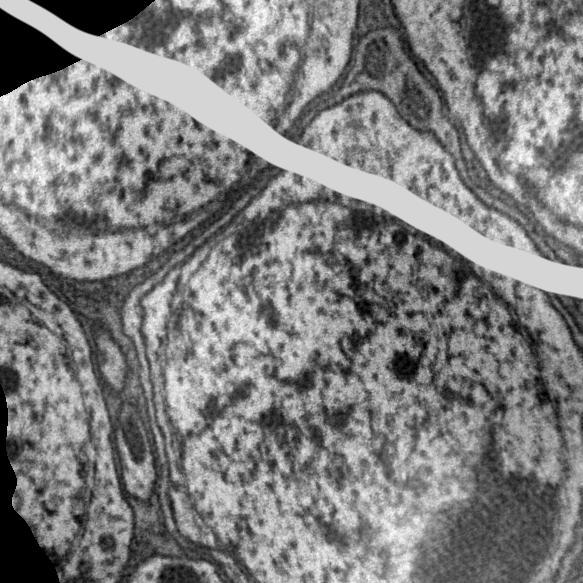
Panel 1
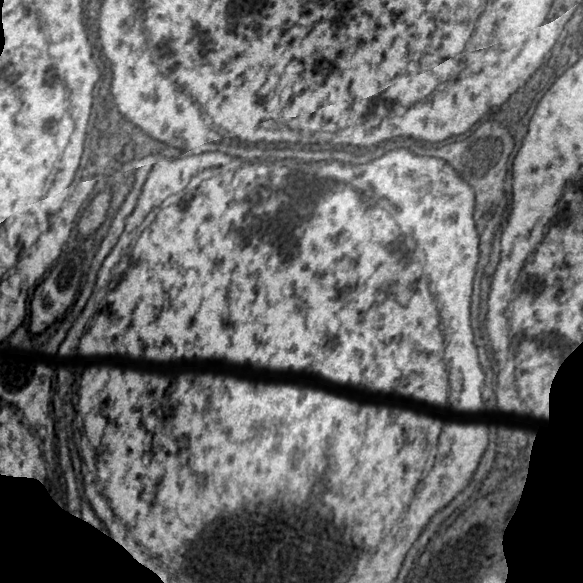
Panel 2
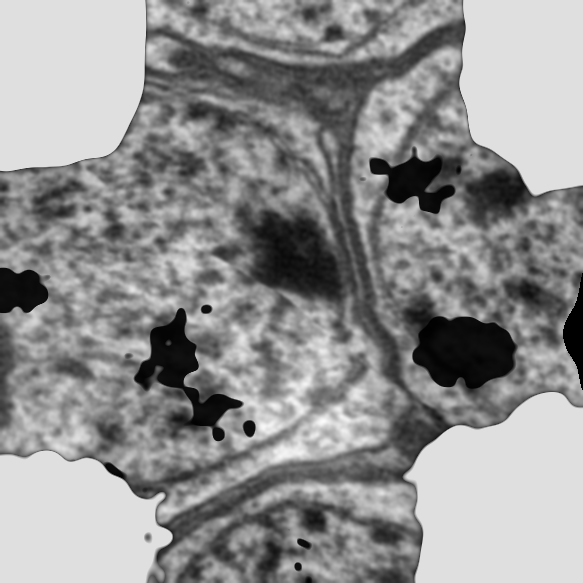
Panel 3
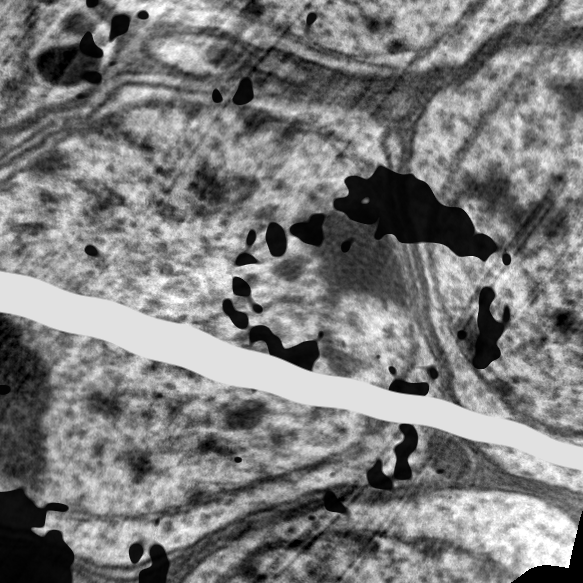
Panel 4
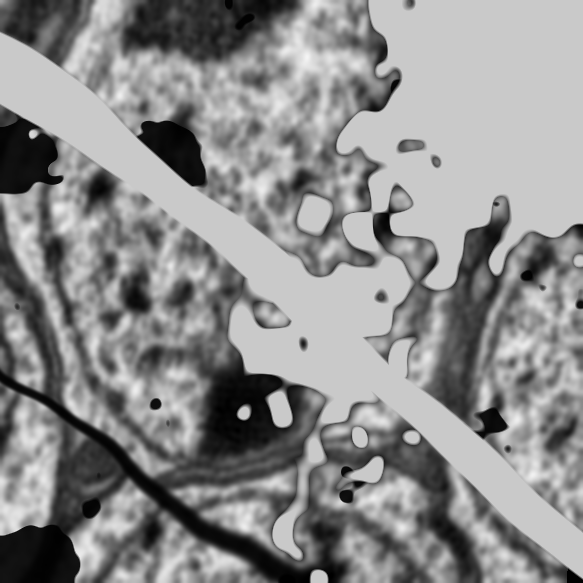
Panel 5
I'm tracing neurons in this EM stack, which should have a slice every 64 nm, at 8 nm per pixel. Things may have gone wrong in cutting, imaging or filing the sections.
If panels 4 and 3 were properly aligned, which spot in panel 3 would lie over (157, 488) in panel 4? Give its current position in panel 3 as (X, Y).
(130, 459)

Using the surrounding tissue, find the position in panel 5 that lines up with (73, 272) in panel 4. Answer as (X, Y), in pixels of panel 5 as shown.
(296, 73)

